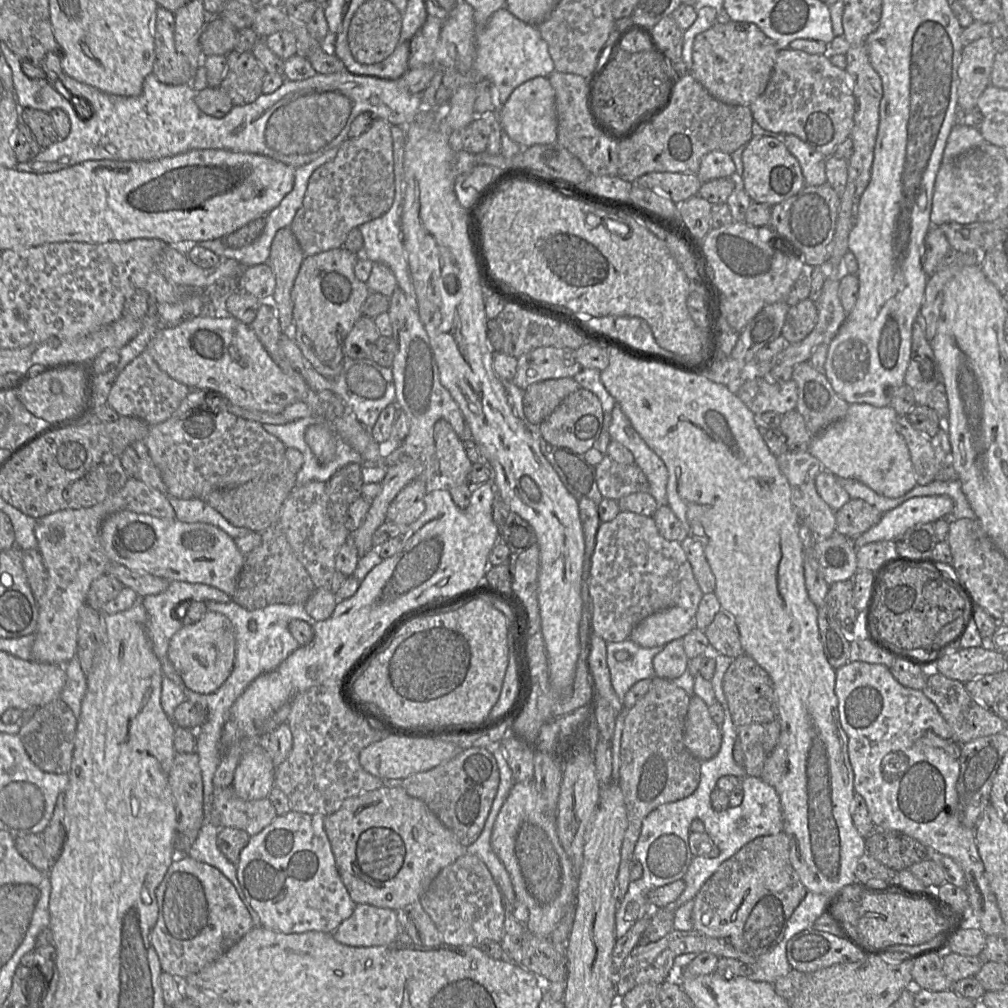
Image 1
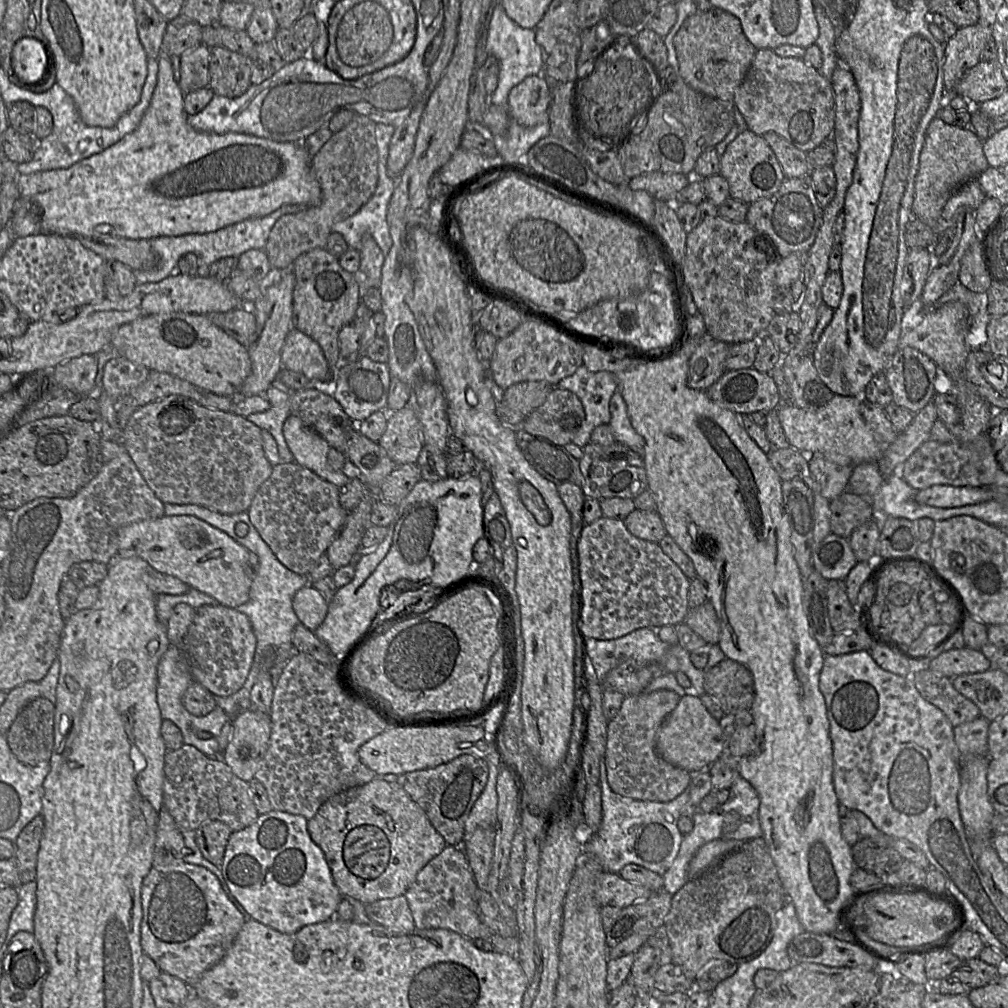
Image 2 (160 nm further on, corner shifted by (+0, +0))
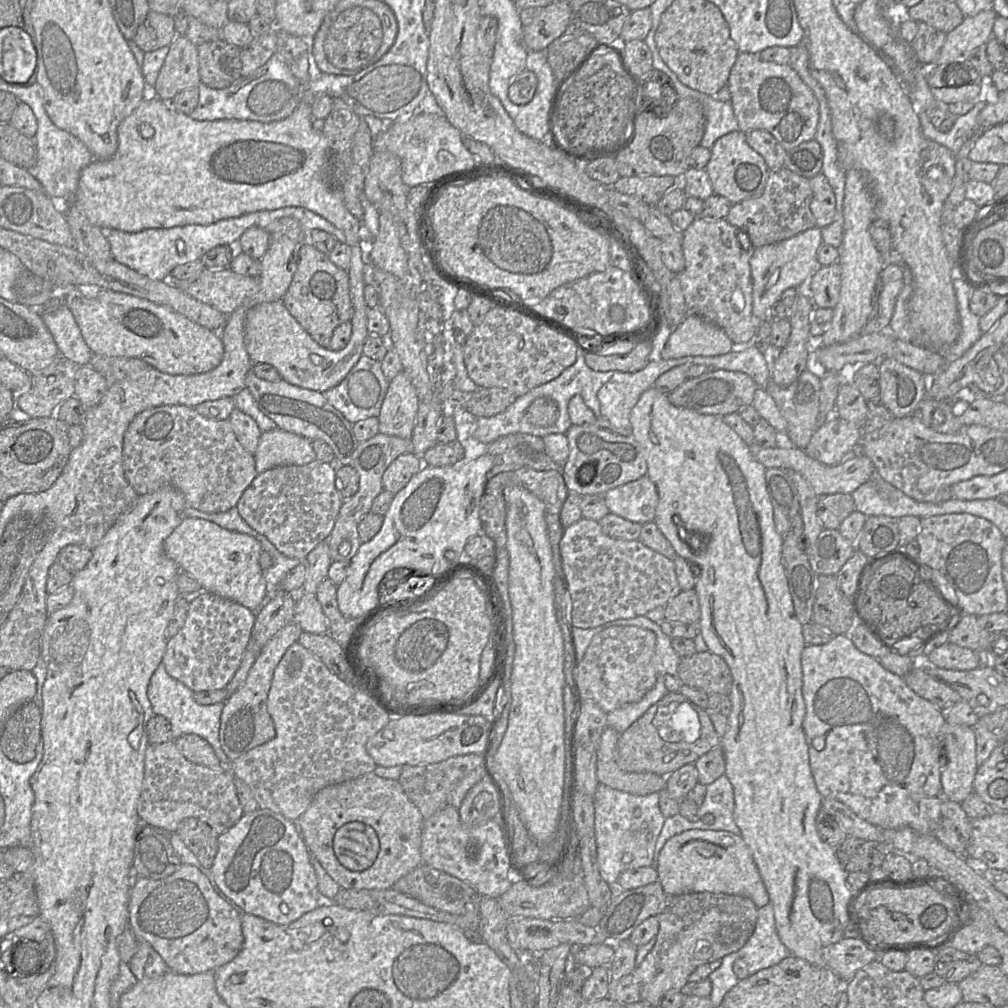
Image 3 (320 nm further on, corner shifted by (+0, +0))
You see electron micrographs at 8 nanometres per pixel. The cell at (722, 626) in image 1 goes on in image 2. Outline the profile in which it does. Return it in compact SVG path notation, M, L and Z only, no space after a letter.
M709 601L690 608L683 623L707 644L717 645L720 637L720 625L716 612Z

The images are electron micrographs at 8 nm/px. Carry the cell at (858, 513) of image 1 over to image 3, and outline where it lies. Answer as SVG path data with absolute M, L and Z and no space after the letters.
M851 494L825 495L819 497L817 502L817 516L824 529L838 530L853 511L855 504Z

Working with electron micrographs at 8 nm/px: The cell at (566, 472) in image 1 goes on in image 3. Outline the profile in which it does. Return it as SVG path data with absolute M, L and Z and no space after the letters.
M515 433L490 443L487 454L494 457L494 465L486 474L489 480L499 473L531 468L537 471L560 471L563 465L553 461L546 452L543 437Z

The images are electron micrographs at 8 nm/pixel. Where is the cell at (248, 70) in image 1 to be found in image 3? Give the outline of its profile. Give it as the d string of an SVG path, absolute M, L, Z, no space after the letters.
M223 40L197 45L199 73L203 84L225 89L242 75L241 48Z

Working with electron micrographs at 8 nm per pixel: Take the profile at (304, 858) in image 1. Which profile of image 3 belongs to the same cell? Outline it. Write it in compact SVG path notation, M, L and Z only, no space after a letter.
M269 809L244 813L236 824L218 836L218 851L210 870L218 887L245 913L278 925L298 920L323 902L309 851L295 823Z

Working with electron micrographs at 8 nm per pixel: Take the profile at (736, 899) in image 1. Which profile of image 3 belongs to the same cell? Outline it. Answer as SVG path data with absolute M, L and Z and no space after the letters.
M687 892L667 896L666 906L657 916L659 930L656 942L643 961L631 973L642 984L641 1001L659 1007L665 994L680 991L688 983L689 975L696 967L722 959L724 956L740 950L755 929L757 915L757 906L751 899L743 896L713 892Z

